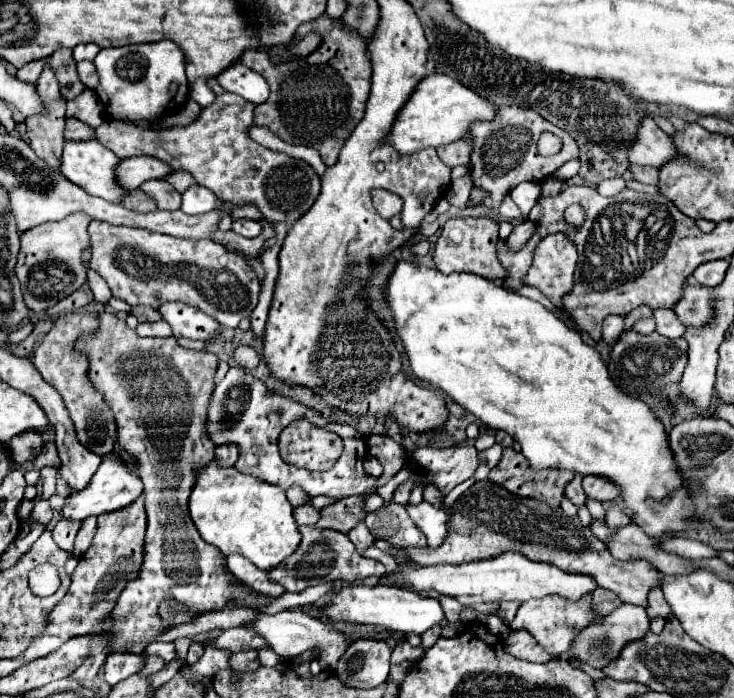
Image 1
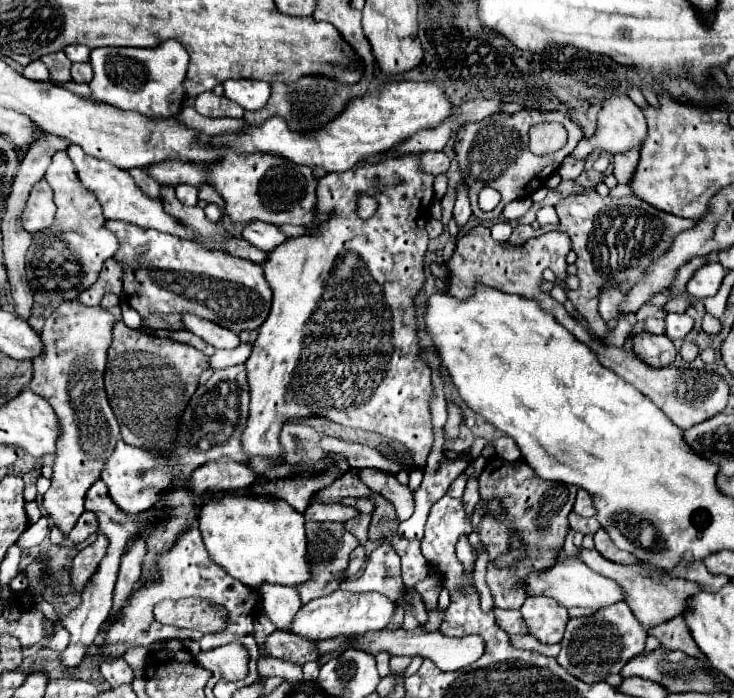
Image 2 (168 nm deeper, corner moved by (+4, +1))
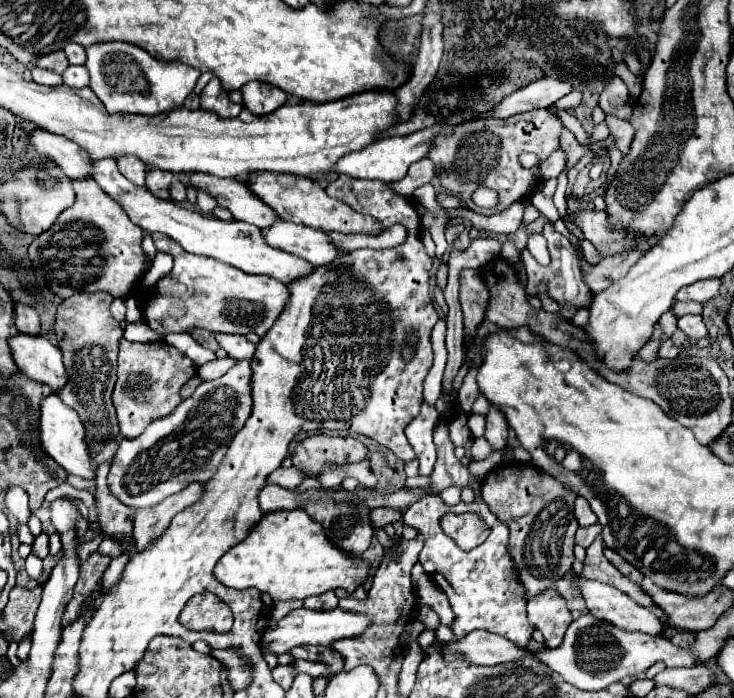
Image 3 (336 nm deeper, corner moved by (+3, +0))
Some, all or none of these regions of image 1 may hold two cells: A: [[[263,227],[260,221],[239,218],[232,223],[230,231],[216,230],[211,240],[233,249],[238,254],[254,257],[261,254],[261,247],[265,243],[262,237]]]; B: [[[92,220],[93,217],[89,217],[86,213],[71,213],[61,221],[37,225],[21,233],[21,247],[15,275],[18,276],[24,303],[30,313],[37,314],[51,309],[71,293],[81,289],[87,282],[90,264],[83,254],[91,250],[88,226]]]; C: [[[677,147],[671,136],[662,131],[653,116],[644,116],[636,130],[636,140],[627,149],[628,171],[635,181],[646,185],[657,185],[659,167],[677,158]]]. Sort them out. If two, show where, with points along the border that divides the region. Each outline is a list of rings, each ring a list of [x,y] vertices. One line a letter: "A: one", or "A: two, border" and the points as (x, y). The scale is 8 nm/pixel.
A: two, border (230, 230), (248, 238), (258, 236), (260, 233)
B: one
C: two, border (629, 163), (651, 165), (658, 169)

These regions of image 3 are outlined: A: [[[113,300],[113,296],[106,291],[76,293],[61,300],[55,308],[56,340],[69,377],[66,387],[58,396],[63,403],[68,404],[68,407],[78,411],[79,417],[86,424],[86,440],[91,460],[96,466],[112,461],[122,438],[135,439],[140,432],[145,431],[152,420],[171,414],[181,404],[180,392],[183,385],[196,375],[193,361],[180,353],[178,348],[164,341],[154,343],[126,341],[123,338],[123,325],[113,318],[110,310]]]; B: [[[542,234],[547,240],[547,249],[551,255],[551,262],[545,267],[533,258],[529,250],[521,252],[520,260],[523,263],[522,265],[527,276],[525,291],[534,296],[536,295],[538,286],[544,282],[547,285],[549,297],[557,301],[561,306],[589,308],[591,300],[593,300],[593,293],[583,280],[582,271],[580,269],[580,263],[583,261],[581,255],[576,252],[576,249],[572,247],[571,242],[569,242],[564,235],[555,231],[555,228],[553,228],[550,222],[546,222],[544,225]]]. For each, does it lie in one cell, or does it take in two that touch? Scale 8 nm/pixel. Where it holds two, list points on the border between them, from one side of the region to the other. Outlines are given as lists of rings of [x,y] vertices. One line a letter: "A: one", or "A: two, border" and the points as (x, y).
A: two, border (122, 337), (118, 342), (116, 378), (111, 393), (117, 424), (122, 437)
B: one

